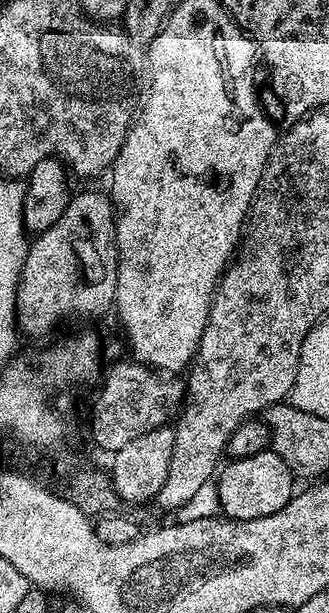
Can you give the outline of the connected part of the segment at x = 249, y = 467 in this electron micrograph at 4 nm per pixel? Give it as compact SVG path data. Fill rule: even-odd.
M265 451L246 459L232 459L227 463L228 466L225 464L219 470L215 482L223 516L233 517L235 521L262 519L266 515L274 515L274 511L282 511L282 507L286 507L288 500L294 496L294 478L290 467L286 467L286 463L282 463L276 453Z

